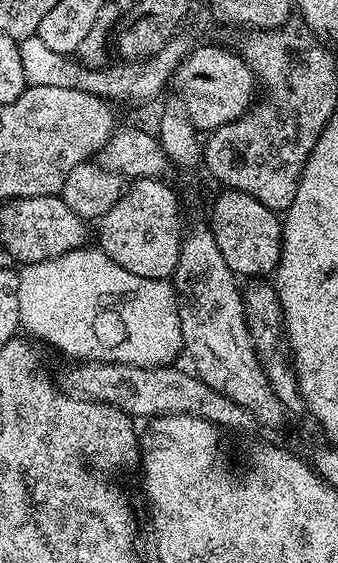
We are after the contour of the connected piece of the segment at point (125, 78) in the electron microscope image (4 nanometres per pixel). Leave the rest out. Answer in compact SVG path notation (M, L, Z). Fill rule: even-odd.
M27 37L25 41L19 42L24 80L28 85L38 87L70 87L70 91L86 91L90 95L103 97L109 103L133 101L136 105L144 105L163 91L176 70L180 68L180 62L192 52L194 41L183 37L168 41L166 47L162 47L162 51L158 51L154 57L131 63L119 63L120 65L109 64L107 67L89 67L75 56L46 47L46 43L42 43L40 37Z

